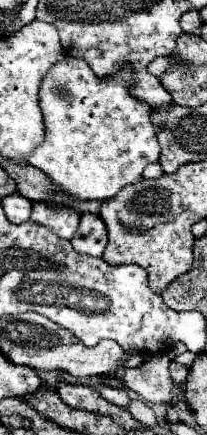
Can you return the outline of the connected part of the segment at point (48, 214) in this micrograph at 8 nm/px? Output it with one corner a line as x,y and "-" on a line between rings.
35,202
29,220
35,222
35,224
45,226
53,234
57,234
59,238
71,240
73,234
77,232
79,212
73,210
73,208
67,208
67,210
51,210
49,206
43,206
41,202

